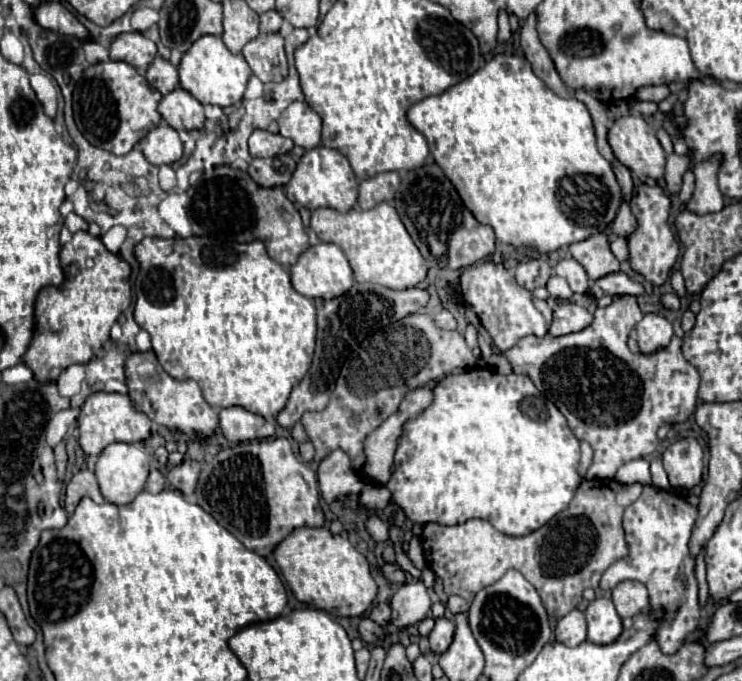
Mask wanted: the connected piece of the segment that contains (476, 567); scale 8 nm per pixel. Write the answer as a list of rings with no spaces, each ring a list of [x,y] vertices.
[[[584,480],[570,506],[554,516],[548,524],[544,524],[540,530],[534,530],[532,534],[514,538],[498,532],[488,520],[468,520],[458,526],[440,526],[440,524],[424,524],[422,528],[422,546],[424,546],[424,556],[428,568],[442,580],[444,592],[448,596],[456,594],[462,596],[464,600],[472,600],[474,594],[494,582],[498,582],[506,570],[514,568],[522,572],[522,576],[534,584],[536,592],[542,598],[542,604],[548,612],[548,616],[562,618],[570,610],[574,610],[582,602],[582,592],[586,588],[598,588],[600,576],[608,566],[612,566],[616,560],[624,558],[628,554],[628,542],[624,540],[624,530],[622,530],[622,514],[624,510],[640,496],[642,484],[620,484],[614,480]]]

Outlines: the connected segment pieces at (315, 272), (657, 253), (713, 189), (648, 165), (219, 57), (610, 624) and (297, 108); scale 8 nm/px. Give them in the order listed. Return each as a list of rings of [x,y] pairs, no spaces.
[[[324,242],[318,246],[310,246],[298,258],[298,262],[290,268],[290,278],[292,278],[292,286],[306,298],[330,300],[330,298],[338,298],[338,296],[346,294],[354,286],[352,268],[348,264],[344,252],[336,244],[324,244]]]
[[[640,184],[636,188],[636,194],[630,200],[630,210],[636,216],[636,230],[626,238],[628,240],[628,250],[630,250],[630,268],[638,274],[642,274],[648,282],[660,286],[666,282],[670,268],[674,266],[680,246],[674,238],[674,233],[668,224],[668,214],[670,214],[670,198],[660,186],[648,186]]]
[[[712,154],[708,160],[694,164],[696,188],[692,200],[686,204],[692,212],[706,214],[706,212],[720,212],[724,208],[724,196],[718,190],[718,170],[722,164],[720,154]]]
[[[622,116],[608,132],[614,156],[636,176],[658,180],[664,176],[666,154],[656,138],[654,128],[640,116]]]
[[[202,36],[202,40],[194,42],[178,68],[180,86],[188,90],[200,104],[216,104],[216,106],[236,106],[242,102],[242,94],[246,90],[246,82],[252,76],[252,70],[244,56],[232,54],[220,36]]]
[[[596,598],[586,608],[588,620],[588,642],[590,644],[612,644],[622,634],[622,618],[618,616],[610,598]]]
[[[306,102],[290,104],[278,118],[278,126],[284,138],[290,138],[304,150],[320,146],[322,120]]]

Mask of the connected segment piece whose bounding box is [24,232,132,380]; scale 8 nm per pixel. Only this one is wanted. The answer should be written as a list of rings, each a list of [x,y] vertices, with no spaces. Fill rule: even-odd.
[[[76,232],[74,238],[64,244],[60,262],[66,278],[60,286],[42,288],[38,294],[34,338],[24,354],[24,362],[36,380],[56,380],[64,368],[94,358],[110,338],[110,326],[132,300],[130,264],[118,254],[108,252],[98,236]]]

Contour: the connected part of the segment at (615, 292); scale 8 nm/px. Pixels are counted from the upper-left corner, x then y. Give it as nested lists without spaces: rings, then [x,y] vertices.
[[[624,272],[608,274],[608,276],[592,282],[592,286],[590,286],[590,294],[592,294],[596,300],[602,298],[602,296],[606,296],[606,294],[610,294],[610,296],[622,296],[622,294],[638,296],[638,294],[642,294],[642,292],[644,292],[642,284],[630,280]]]

